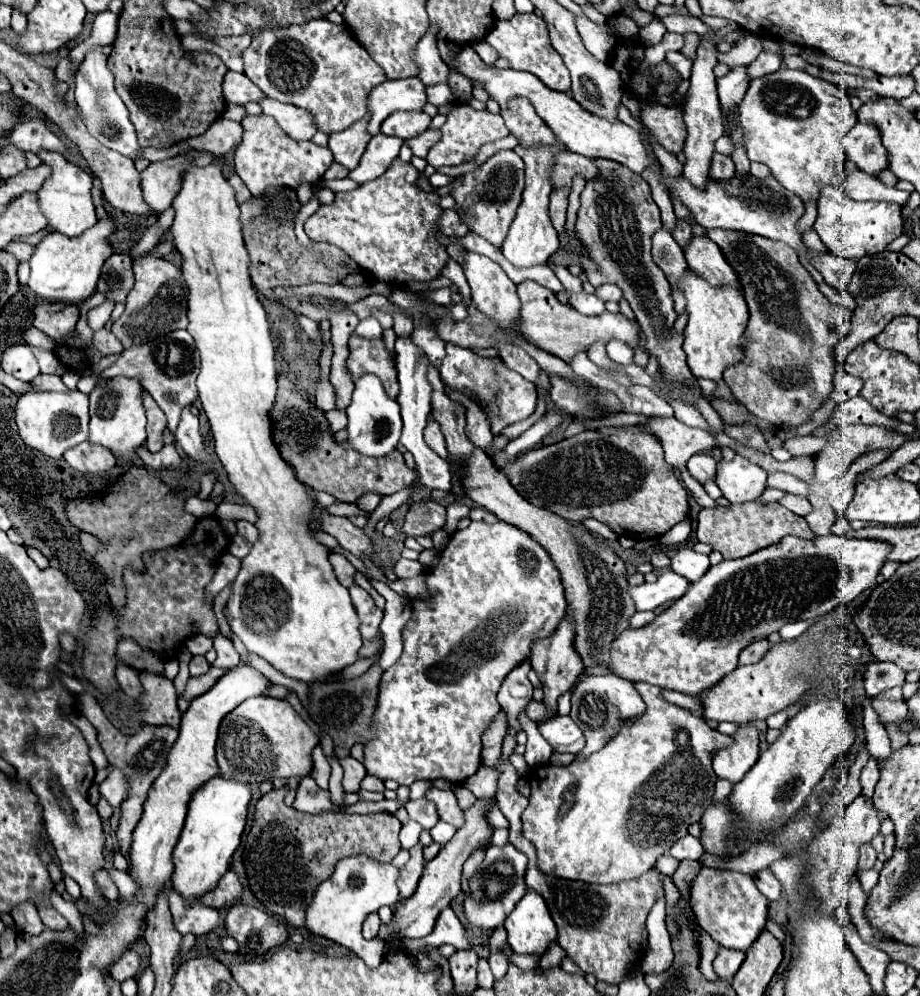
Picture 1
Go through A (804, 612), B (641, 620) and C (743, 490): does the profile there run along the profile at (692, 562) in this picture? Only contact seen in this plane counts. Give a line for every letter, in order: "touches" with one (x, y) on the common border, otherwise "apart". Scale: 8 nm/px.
A: touches (702, 575)
B: apart
C: apart

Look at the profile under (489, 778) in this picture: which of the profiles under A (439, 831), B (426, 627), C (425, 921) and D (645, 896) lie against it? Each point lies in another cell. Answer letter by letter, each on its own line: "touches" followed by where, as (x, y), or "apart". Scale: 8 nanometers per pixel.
A: apart
B: touches (473, 775)
C: touches (485, 798)
D: touches (498, 778)

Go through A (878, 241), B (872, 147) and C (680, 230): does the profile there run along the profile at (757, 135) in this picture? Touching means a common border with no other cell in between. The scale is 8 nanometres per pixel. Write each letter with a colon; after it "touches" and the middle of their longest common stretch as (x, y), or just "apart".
A: touches (825, 187)
B: touches (842, 138)
C: apart

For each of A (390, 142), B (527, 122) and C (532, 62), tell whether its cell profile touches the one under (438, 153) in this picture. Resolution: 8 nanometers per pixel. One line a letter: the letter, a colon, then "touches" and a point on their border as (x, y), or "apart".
A: apart
B: touches (504, 122)
C: apart

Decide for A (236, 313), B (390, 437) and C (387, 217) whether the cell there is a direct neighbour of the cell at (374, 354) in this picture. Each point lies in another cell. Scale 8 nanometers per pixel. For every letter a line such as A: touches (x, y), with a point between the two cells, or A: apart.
A: apart
B: touches (382, 383)
C: apart

